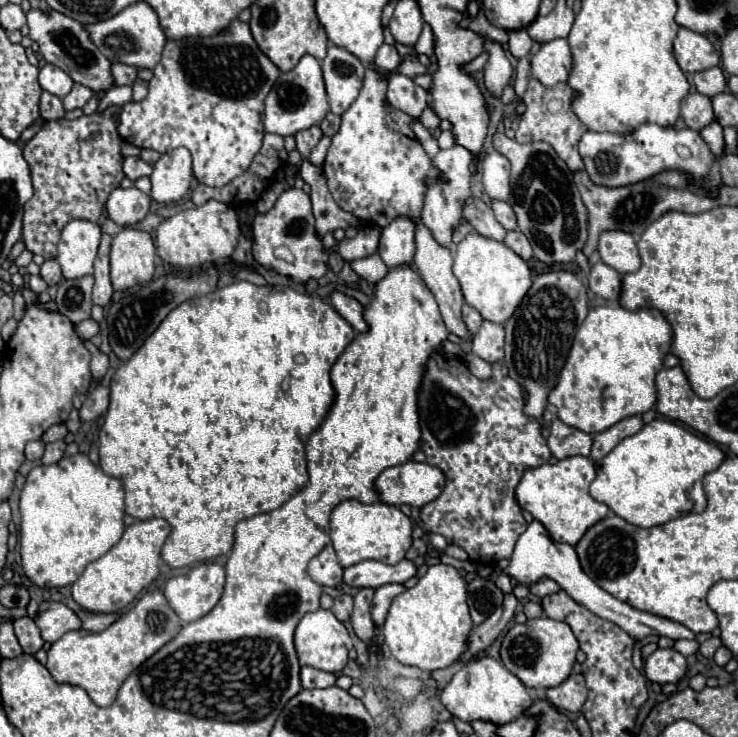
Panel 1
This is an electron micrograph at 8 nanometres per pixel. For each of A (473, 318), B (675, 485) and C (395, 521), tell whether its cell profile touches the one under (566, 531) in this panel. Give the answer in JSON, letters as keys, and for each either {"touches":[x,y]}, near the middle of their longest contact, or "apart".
{"A":"apart","B":{"touches":[592,496]},"C":"apart"}

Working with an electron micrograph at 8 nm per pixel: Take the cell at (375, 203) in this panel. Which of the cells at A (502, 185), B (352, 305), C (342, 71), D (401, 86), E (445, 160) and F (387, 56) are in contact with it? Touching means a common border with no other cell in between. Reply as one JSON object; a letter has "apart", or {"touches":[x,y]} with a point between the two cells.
{"A":"apart","B":"apart","C":{"touches":[358,92]},"D":{"touches":[393,105]},"E":{"touches":[426,184]},"F":{"touches":[379,70]}}

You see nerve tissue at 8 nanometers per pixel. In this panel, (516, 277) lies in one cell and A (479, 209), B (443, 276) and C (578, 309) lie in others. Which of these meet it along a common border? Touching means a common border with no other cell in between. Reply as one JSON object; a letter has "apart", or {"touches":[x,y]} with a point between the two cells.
{"A":{"touches":[487,237]},"B":{"touches":[456,276]},"C":{"touches":[520,300]}}

